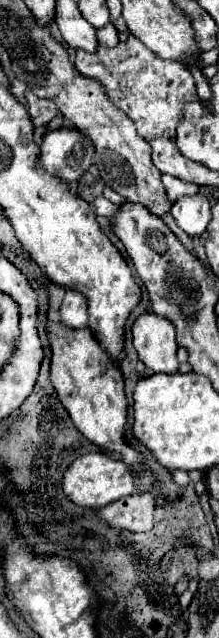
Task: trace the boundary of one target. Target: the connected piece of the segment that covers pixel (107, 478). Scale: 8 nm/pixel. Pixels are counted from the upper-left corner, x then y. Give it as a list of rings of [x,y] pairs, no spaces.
[[[89,453],[89,455],[77,457],[63,473],[63,493],[65,497],[69,497],[69,501],[73,501],[79,507],[101,509],[125,495],[133,495],[135,485],[123,461],[115,461],[105,453]]]

